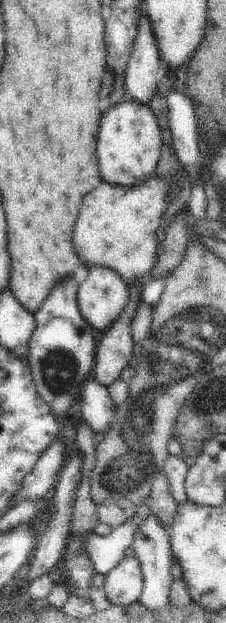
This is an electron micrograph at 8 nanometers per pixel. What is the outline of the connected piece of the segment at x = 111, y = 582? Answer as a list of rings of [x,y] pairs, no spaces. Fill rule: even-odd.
[[[134,552],[106,575],[104,589],[112,605],[132,606],[139,602],[145,589],[142,559]]]

